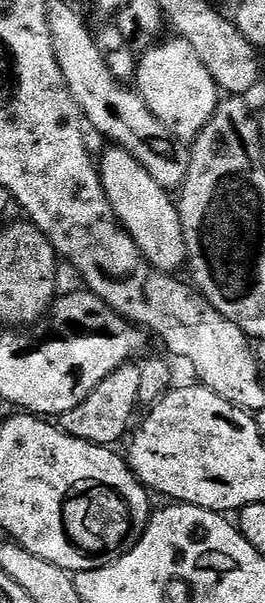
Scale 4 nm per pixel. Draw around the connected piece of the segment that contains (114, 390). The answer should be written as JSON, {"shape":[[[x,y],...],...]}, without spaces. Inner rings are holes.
{"shape":[[[138,364],[121,365],[111,375],[101,379],[95,390],[84,401],[77,403],[73,411],[65,411],[59,416],[57,419],[59,428],[64,433],[73,435],[73,439],[81,439],[94,445],[118,446],[118,441],[123,436],[124,440],[132,428],[131,416],[134,415],[135,409],[137,410],[139,402],[137,395],[139,380],[141,380],[141,371]]]}

